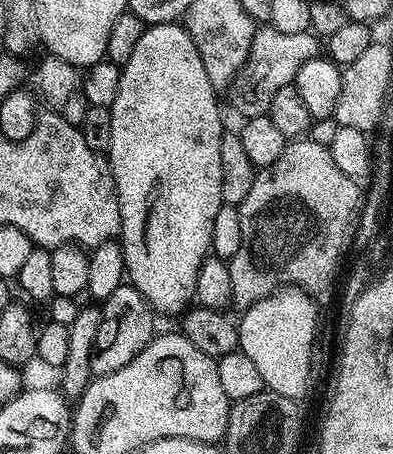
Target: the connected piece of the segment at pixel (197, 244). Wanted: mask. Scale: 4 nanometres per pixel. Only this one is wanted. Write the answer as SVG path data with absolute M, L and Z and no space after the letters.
M174 23L172 25L150 25L145 30L145 34L139 39L139 44L135 47L135 51L131 54L131 59L127 59L125 65L120 66L121 78L119 79L119 95L115 95L115 103L111 107L111 143L107 150L109 158L109 166L113 172L115 179L115 187L117 188L117 198L119 199L119 215L121 216L121 231L119 234L119 244L123 255L125 256L125 267L127 270L128 284L134 285L143 296L149 300L150 305L158 314L161 313L177 313L180 314L194 300L193 292L195 291L195 279L199 275L199 267L205 262L205 258L211 253L211 231L215 227L215 215L219 215L222 207L221 192L223 191L223 167L219 163L219 143L221 142L221 135L223 126L221 126L221 109L217 106L217 97L219 97L218 90L214 89L211 79L207 79L207 67L203 67L203 59L199 57L199 51L195 47L195 43L191 39L189 30L185 28L184 24Z

